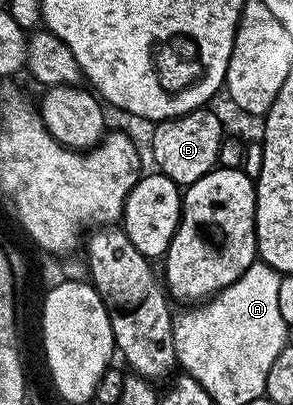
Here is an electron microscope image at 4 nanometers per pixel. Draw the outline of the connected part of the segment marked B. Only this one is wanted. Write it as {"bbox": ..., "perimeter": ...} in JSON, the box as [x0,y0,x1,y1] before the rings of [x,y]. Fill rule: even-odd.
{"bbox":[150,108,224,187],"perimeter":[[[213,108],[194,109],[192,112],[183,115],[183,117],[173,117],[167,121],[159,121],[153,126],[153,129],[154,134],[150,137],[150,153],[154,156],[155,163],[158,164],[155,165],[157,172],[168,175],[168,179],[172,179],[178,186],[185,187],[196,183],[196,179],[208,175],[218,165],[224,126]]]}

